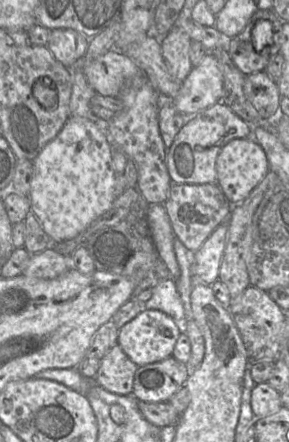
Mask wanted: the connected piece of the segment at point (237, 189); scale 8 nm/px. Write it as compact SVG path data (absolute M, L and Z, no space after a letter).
M251 138L232 139L216 159L216 183L232 205L244 201L268 172L265 152Z

